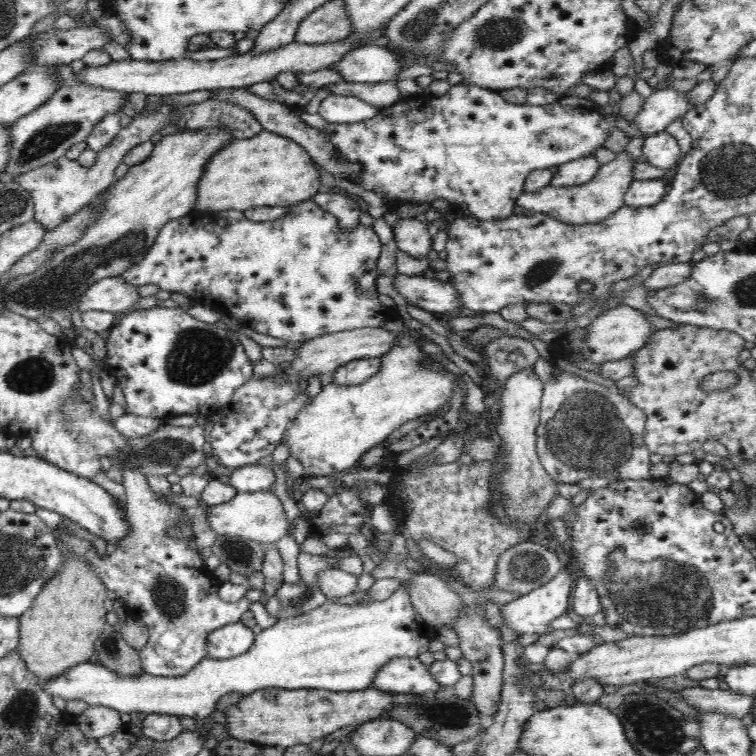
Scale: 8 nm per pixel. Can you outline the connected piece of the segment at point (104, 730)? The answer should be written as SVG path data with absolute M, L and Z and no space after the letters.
M89 706L76 717L76 726L78 730L93 739L101 739L103 736L125 728L120 713L104 706Z

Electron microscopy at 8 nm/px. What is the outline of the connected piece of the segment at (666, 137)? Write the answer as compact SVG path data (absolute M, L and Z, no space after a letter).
M664 130L644 138L642 154L641 160L648 165L666 171L680 162L682 150L678 141Z

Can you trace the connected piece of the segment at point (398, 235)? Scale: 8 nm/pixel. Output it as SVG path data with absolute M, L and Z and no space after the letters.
M418 218L400 219L394 226L396 248L416 260L422 260L432 250L432 236L426 224Z

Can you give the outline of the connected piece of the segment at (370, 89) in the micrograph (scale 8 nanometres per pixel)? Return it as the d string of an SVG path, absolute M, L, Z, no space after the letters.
M394 79L375 83L340 81L331 84L329 90L332 95L355 96L376 105L379 109L392 106L402 98L400 88Z

